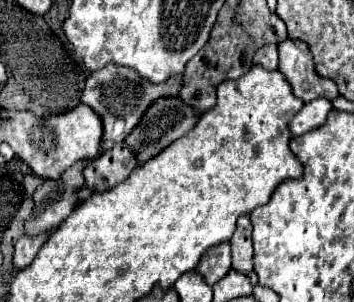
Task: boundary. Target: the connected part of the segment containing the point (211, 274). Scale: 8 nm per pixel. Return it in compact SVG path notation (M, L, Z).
M227 241L211 247L197 263L197 273L201 273L209 285L215 285L221 277L227 275L229 269L231 269L231 249Z

